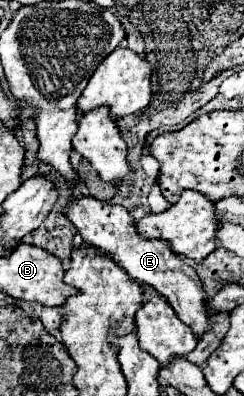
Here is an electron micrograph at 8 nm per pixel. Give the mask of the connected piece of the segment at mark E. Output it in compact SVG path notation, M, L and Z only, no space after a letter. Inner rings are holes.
M83 196L81 200L69 202L63 208L63 214L71 220L71 224L79 230L81 238L111 254L115 262L137 282L153 286L161 296L169 300L173 310L177 312L179 320L183 320L187 326L191 326L193 334L201 338L201 334L207 328L207 308L205 308L205 290L197 278L197 272L187 266L175 252L171 252L169 244L165 240L147 240L139 236L135 230L135 220L129 216L129 212L123 206L111 206L107 202L99 202L91 196Z

